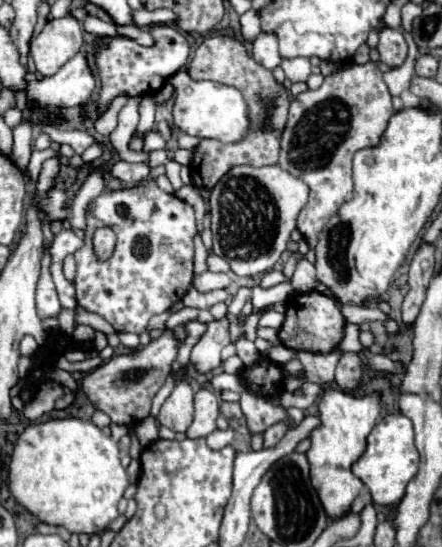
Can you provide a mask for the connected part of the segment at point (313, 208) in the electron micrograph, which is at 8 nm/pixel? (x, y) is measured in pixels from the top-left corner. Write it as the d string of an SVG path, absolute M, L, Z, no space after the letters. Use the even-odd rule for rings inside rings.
M375 63L349 65L335 71L325 77L319 89L307 89L291 101L281 139L279 167L299 175L309 185L309 201L299 213L297 229L309 239L311 249L331 215L353 197L351 161L355 151L377 145L391 115L391 93Z

